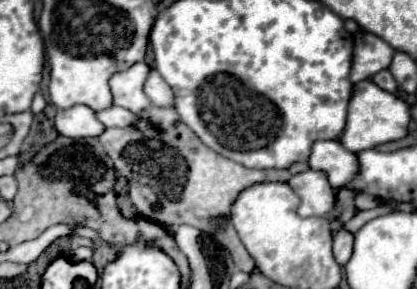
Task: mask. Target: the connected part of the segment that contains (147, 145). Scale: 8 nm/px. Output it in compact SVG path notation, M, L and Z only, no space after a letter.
M148 107L136 113L136 119L148 119L152 127L158 129L160 141L146 139L136 125L104 129L100 141L108 157L114 161L116 171L128 179L130 199L138 213L164 227L182 223L194 225L224 245L238 269L246 273L254 271L256 263L230 223L230 205L242 189L262 181L288 181L290 173L286 169L246 169L236 161L214 153L186 125L182 125L174 107Z

